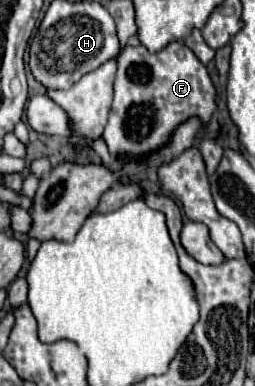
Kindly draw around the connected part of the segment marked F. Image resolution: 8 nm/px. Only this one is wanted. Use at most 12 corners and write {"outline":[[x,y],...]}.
{"outline":[[183,44],[117,56],[103,140],[143,160],[215,112],[207,68]]}

